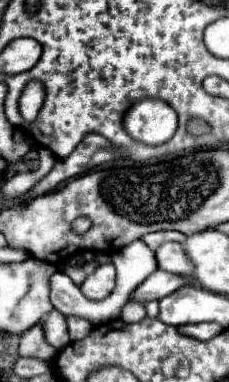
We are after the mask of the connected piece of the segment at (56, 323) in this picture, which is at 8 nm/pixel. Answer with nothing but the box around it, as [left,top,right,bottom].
[44,309,70,351]

